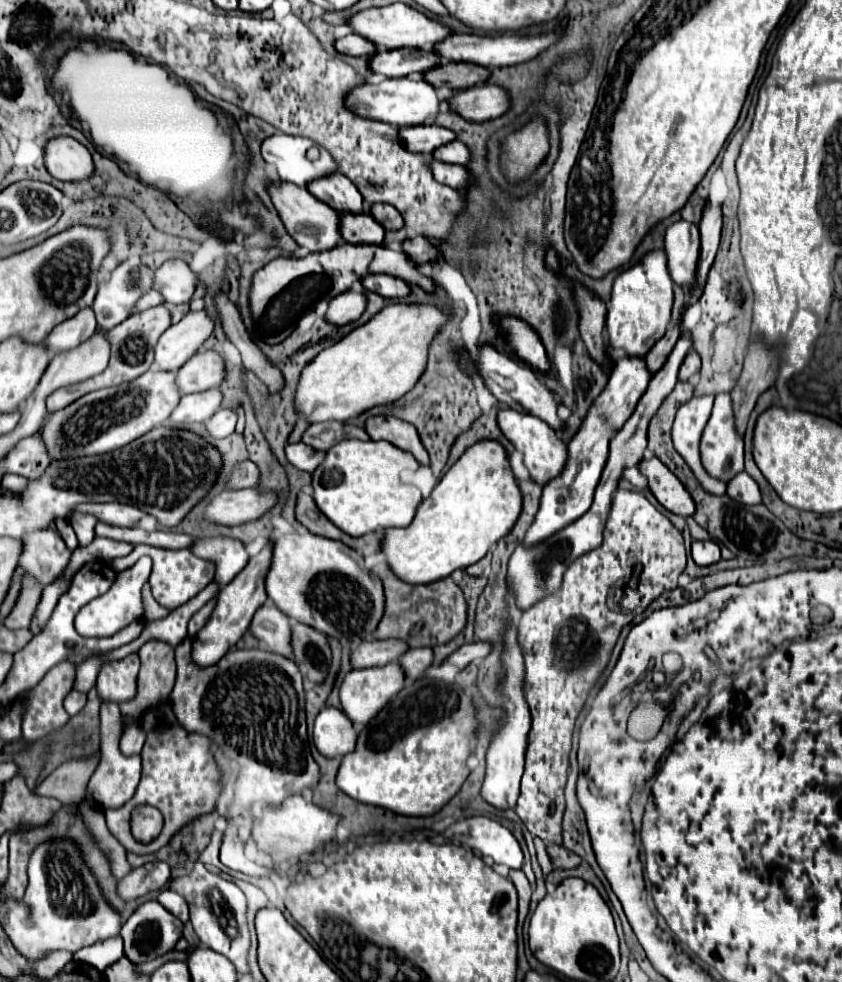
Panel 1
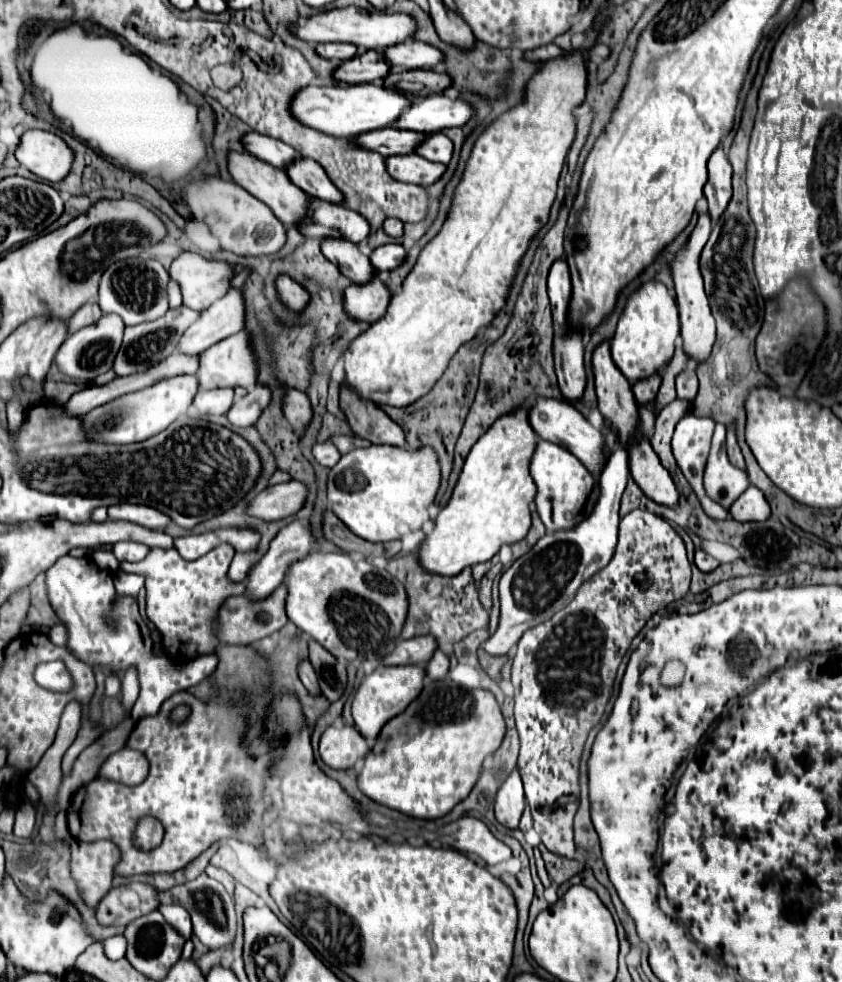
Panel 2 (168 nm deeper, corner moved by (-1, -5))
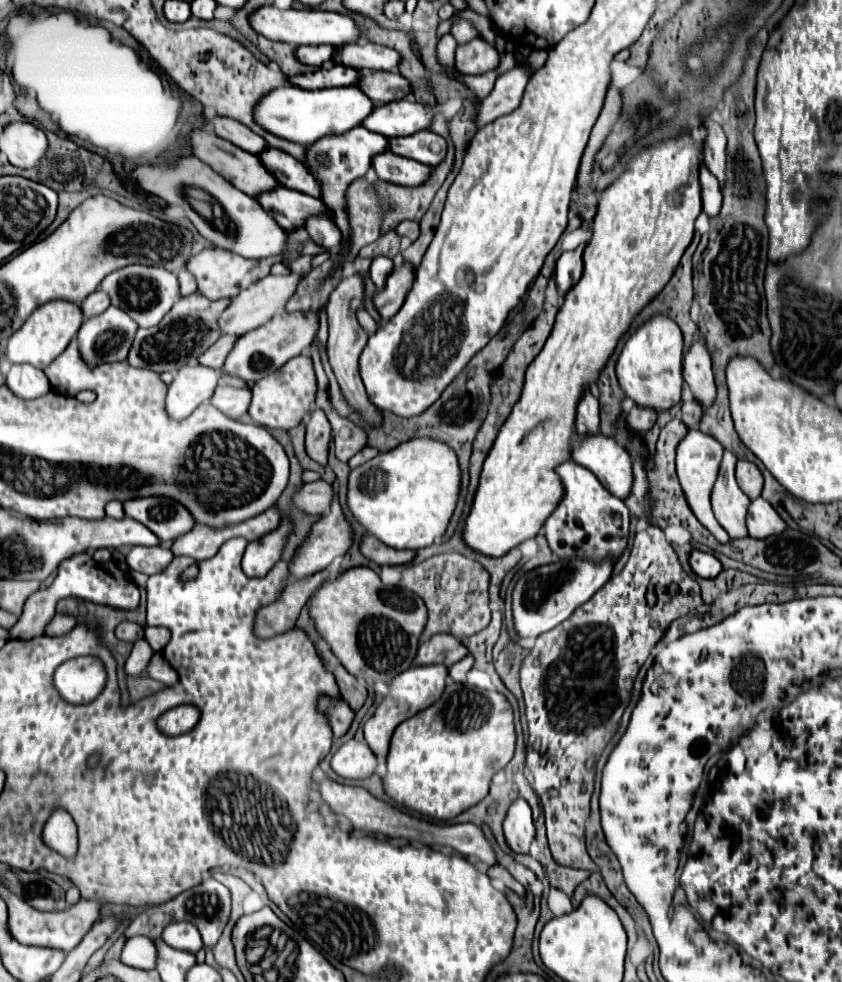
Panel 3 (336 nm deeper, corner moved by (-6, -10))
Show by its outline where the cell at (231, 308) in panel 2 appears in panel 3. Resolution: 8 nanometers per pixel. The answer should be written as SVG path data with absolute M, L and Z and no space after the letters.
M294 272L290 276L272 276L270 274L262 280L258 280L256 284L252 284L250 288L242 290L236 298L232 298L230 306L222 312L222 316L218 320L218 328L220 328L222 336L242 336L244 332L250 332L250 330L266 324L274 314L284 310L286 302L296 292L298 282L300 282L300 278Z

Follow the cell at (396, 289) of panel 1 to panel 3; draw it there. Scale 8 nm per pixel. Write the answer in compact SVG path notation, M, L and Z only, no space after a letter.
M318 216L316 220L308 220L308 236L312 242L316 242L318 246L322 246L326 252L330 252L332 248L340 248L344 238L342 238L342 232L338 230L338 226L324 218L324 216Z

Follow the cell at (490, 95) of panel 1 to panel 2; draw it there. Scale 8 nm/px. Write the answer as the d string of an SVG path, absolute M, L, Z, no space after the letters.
M427 95L415 99L407 113L399 117L397 129L435 133L447 127L461 127L473 115L473 107L461 99L449 99L447 95Z

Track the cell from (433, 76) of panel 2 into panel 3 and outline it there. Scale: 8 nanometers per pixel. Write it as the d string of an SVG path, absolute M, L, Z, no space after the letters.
M372 72L368 76L360 78L360 88L364 88L364 92L368 92L368 96L372 96L372 100L376 100L376 104L388 104L394 100L394 90L402 88L406 92L410 92L410 82L400 76L398 72Z

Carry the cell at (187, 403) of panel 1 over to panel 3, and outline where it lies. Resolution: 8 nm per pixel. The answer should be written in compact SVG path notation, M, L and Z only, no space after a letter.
M220 384L214 392L214 396L210 398L210 404L214 408L220 408L222 414L226 414L228 418L238 420L250 404L250 390L248 388L226 388L224 384Z

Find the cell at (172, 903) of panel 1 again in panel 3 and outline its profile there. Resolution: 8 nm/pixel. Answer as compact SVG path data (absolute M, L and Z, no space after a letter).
M180 920L180 922L170 922L164 932L162 932L162 938L168 946L172 948L178 948L178 950L188 950L192 954L196 954L204 944L202 944L202 938L200 938L200 932L198 928L188 922L188 920Z

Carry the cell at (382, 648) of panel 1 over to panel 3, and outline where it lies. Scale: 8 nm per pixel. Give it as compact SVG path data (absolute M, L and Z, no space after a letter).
M436 634L418 646L414 666L428 666L428 664L452 666L456 664L456 660L464 658L466 654L468 650L462 646L460 640L448 634Z

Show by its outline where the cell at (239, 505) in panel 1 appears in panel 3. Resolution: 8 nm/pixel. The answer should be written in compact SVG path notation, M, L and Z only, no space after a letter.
M318 480L302 484L292 496L292 506L300 512L320 516L324 510L330 508L330 500L332 500L332 486L324 480Z

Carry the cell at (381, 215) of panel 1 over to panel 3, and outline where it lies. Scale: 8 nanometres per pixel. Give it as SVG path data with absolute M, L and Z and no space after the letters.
M402 222L398 228L396 228L396 232L398 232L398 236L406 236L406 238L410 238L412 242L418 238L418 234L420 234L420 226L416 224L416 222Z

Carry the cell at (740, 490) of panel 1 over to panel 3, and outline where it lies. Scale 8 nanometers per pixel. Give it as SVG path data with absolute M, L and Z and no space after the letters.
M756 498L750 502L746 528L752 538L764 538L764 536L780 534L786 528L786 522L776 514L776 510L764 498Z

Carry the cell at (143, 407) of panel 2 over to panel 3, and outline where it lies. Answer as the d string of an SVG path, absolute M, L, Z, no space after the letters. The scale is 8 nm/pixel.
M190 364L176 374L174 382L168 386L166 412L172 420L188 418L200 404L212 398L212 392L218 384L218 374L212 368Z

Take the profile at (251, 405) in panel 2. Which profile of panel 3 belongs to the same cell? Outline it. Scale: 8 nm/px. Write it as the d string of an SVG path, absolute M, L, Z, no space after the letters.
M300 354L292 360L288 360L278 372L268 374L266 378L262 378L254 384L248 414L254 420L254 424L258 424L258 426L290 430L290 428L298 426L312 412L314 398L316 398L316 376L314 376L312 360L304 354Z

